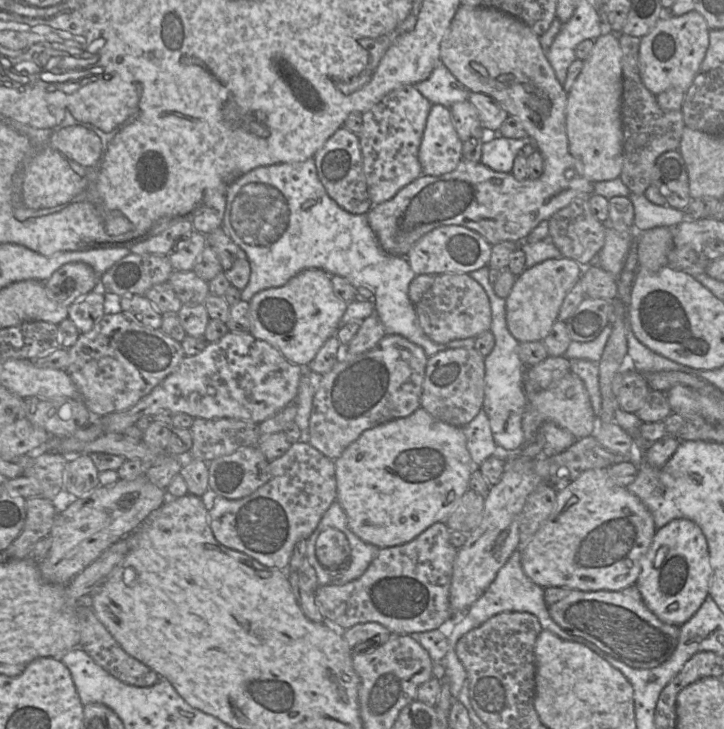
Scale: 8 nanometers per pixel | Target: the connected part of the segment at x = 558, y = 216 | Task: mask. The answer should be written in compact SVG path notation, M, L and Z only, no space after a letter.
M589 196L577 197L548 219L548 236L562 257L575 260L583 267L594 264L595 257L604 245L606 233L606 225L591 214L588 199Z

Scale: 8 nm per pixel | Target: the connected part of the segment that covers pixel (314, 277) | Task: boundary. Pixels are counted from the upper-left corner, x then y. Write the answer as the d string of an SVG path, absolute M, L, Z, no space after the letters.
M312 268L281 287L256 293L249 306L250 334L277 348L289 362L307 368L326 340L336 336L348 304L335 294L331 276Z

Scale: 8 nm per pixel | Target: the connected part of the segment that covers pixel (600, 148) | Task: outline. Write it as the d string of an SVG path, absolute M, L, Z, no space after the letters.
M606 33L594 41L589 57L567 93L566 133L569 152L581 165L581 176L594 183L617 179L623 164L621 101L622 50L618 36Z

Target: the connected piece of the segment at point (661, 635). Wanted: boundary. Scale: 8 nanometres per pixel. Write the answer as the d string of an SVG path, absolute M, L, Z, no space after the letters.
M636 585L618 591L547 587L544 588L544 600L551 618L563 630L592 642L631 667L657 667L671 656L677 646L679 626L661 621L650 611Z

